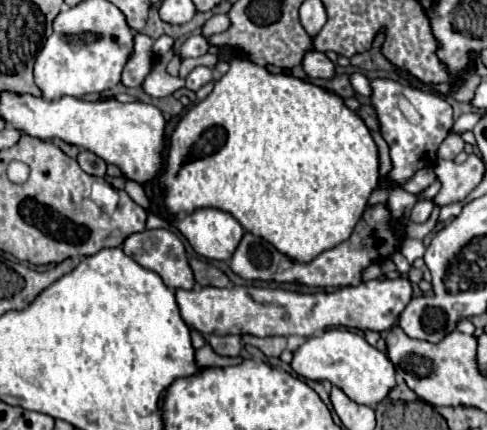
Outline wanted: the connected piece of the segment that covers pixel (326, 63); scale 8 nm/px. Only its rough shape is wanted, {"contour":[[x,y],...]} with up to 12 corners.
{"contour":[[307,51],[303,59],[305,73],[329,79],[335,65],[321,51]]}

